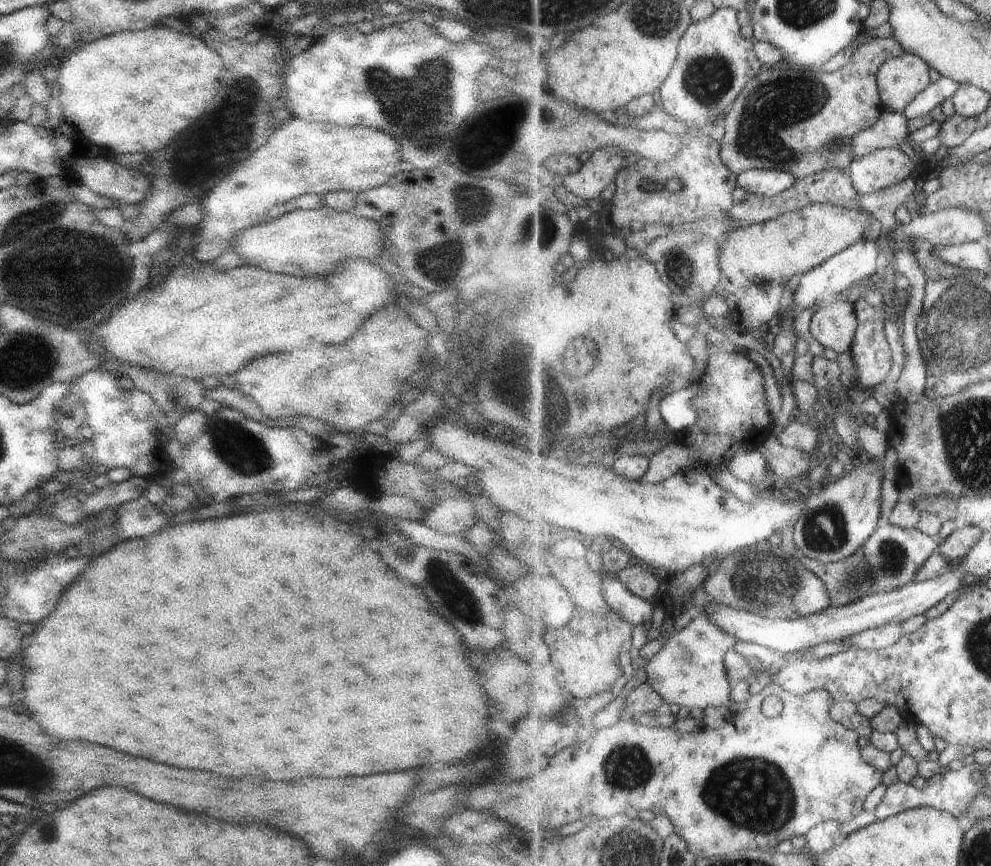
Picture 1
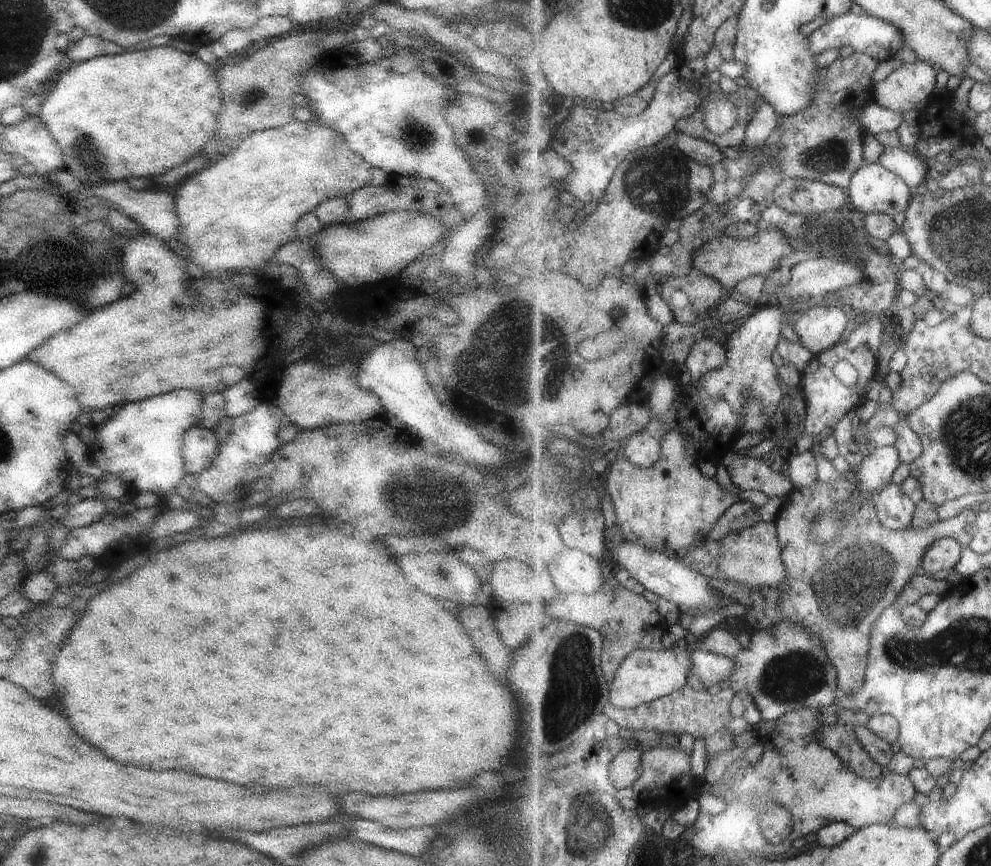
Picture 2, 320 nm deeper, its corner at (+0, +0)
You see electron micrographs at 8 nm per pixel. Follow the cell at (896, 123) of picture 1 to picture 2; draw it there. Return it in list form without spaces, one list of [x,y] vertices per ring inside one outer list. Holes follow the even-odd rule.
[[[903,146],[885,147],[880,163],[891,172],[899,175],[911,188],[925,183],[932,174],[930,163],[917,152]]]

